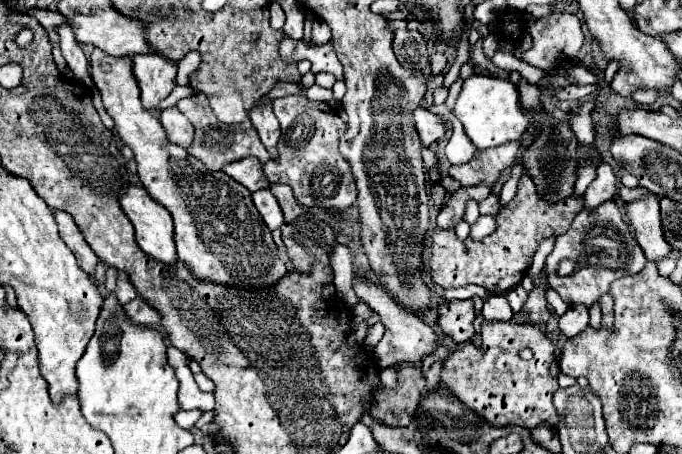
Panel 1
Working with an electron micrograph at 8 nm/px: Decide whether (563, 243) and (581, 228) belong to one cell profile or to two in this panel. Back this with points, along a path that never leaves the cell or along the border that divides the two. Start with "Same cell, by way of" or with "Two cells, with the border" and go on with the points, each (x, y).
Same cell, by way of (573, 239)

